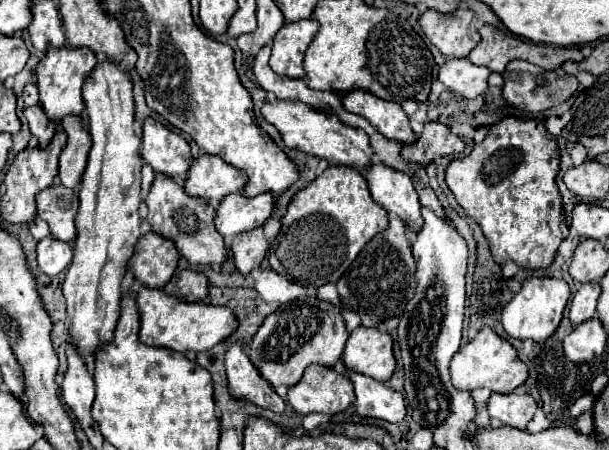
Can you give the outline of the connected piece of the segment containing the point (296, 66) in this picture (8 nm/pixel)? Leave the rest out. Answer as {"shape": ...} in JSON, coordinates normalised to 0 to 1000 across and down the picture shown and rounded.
{"shape":[[[516,40],[466,53],[450,80],[443,151],[460,169],[499,173],[499,151],[496,151],[499,116],[522,76],[522,62],[525,62],[522,44]]]}

